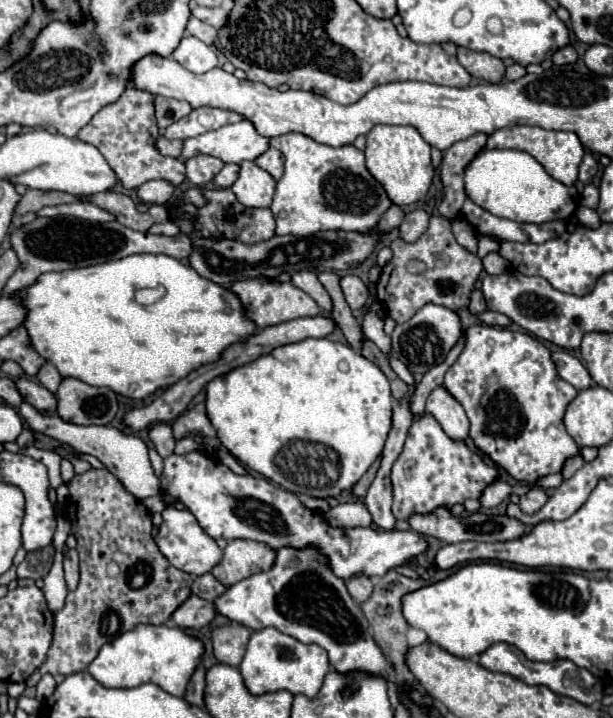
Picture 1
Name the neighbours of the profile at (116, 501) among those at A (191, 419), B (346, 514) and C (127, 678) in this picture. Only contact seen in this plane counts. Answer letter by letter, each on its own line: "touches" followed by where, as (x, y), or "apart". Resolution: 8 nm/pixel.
A: apart
B: apart
C: touches (122, 634)

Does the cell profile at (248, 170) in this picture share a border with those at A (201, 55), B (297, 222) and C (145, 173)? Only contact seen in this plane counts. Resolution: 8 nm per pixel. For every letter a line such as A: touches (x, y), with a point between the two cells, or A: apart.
A: apart
B: touches (274, 193)
C: apart

